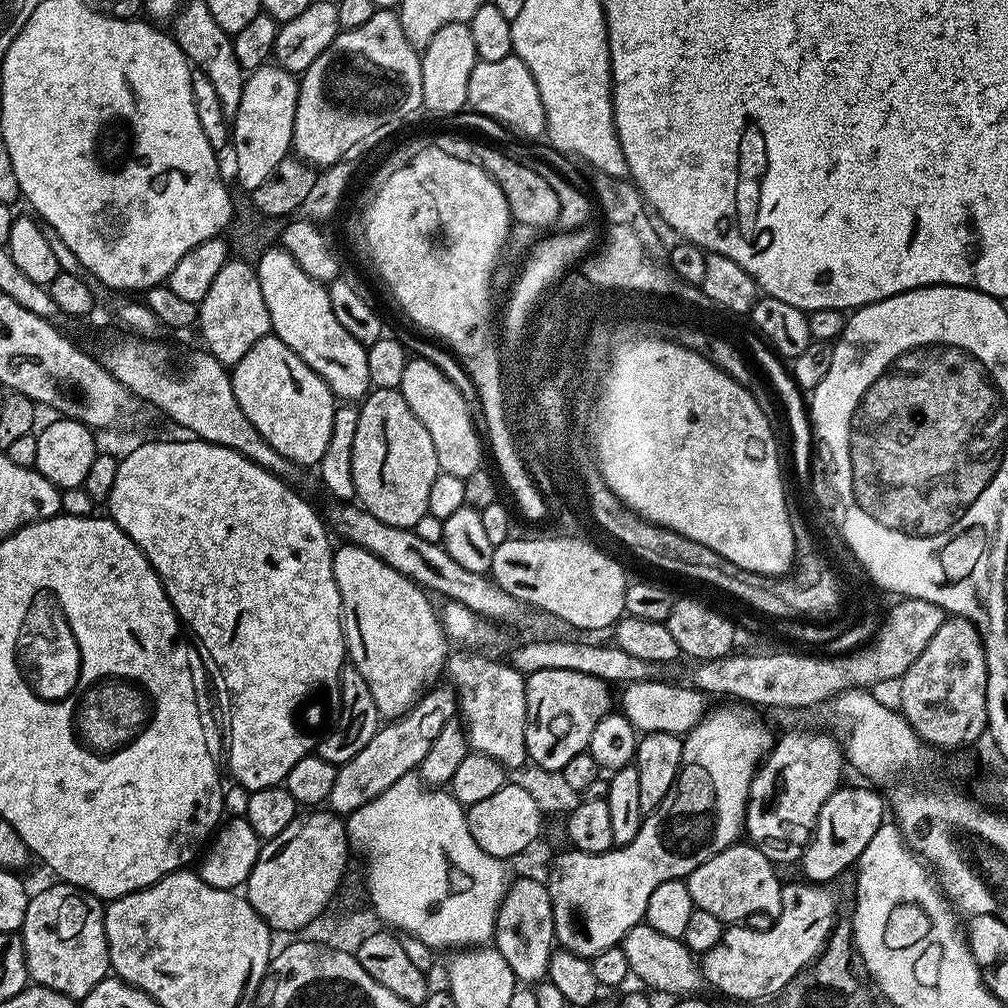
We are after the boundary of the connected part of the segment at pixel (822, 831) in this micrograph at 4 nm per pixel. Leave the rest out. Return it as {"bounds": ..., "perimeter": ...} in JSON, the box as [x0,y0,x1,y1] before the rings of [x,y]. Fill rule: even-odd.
{"bounds":[802,786,885,886],"perimeter":[[[841,786],[834,794],[830,794],[830,798],[826,798],[818,814],[816,829],[812,831],[812,838],[804,845],[802,865],[804,864],[803,879],[805,881],[824,886],[843,877],[847,873],[844,871],[851,864],[853,867],[859,861],[862,850],[866,850],[866,845],[870,843],[870,838],[874,838],[874,834],[878,834],[880,825],[885,823],[885,797],[883,800],[880,797],[883,795],[875,787],[863,787]]]}

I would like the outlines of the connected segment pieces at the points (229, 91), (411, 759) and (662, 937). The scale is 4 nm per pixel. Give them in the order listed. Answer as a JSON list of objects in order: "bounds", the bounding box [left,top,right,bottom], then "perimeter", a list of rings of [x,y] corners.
[{"bounds":[174,2,246,118],"perimeter":[[[203,2],[187,4],[185,3],[174,17],[175,42],[186,54],[189,65],[195,66],[202,74],[206,74],[206,78],[210,78],[210,83],[218,94],[218,102],[222,102],[222,114],[235,118],[238,114],[238,102],[242,102],[246,73],[242,66],[238,66],[238,58],[234,58],[232,36],[226,30],[222,30],[218,22],[214,22],[214,14],[210,14]]]},{"bounds":[326,682,459,814],"perimeter":[[[444,682],[442,686],[425,691],[411,711],[385,723],[350,762],[337,767],[334,785],[326,801],[327,807],[337,814],[353,812],[366,806],[366,802],[378,798],[382,790],[388,790],[399,778],[411,775],[419,769],[443,726],[455,719],[458,711],[459,696],[451,684]]]},{"bounds":[618,922,702,998],"perimeter":[[[641,922],[624,935],[618,947],[626,954],[626,962],[630,962],[631,975],[635,979],[637,976],[645,984],[641,985],[653,993],[669,992],[672,998],[692,998],[702,988],[701,965],[683,939],[675,940],[666,934],[658,934],[654,926]]]}]

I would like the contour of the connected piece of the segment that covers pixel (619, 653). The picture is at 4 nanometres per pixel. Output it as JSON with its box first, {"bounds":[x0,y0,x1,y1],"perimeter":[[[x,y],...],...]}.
{"bounds":[507,638,669,684],"perimeter":[[[534,638],[524,646],[516,647],[509,656],[507,663],[512,668],[527,676],[538,670],[572,669],[576,673],[590,674],[600,680],[615,684],[636,683],[638,681],[659,680],[667,677],[669,667],[660,662],[646,662],[645,659],[635,658],[632,654],[617,647],[615,644],[602,646],[584,642],[568,642],[566,638]]]}

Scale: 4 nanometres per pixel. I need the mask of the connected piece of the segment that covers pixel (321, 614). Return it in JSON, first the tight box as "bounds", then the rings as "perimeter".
{"bounds":[106,438,346,793],"perimeter":[[[195,438],[184,439],[188,440],[156,440],[153,444],[140,444],[125,458],[125,460],[118,463],[118,478],[114,478],[114,490],[110,490],[110,494],[106,501],[106,507],[108,507],[107,515],[137,546],[140,547],[142,554],[148,559],[150,566],[158,574],[158,578],[162,582],[162,586],[166,590],[170,602],[176,608],[177,616],[180,620],[190,620],[191,624],[196,627],[196,632],[204,639],[204,644],[207,644],[207,647],[210,650],[210,659],[212,659],[214,667],[220,672],[221,678],[226,681],[227,688],[232,688],[232,697],[234,697],[232,761],[228,763],[227,767],[230,769],[230,772],[232,772],[231,779],[235,781],[235,783],[241,784],[242,787],[248,789],[249,793],[254,793],[263,788],[274,788],[283,785],[284,779],[290,774],[290,770],[294,770],[294,762],[298,762],[304,756],[311,756],[317,751],[322,735],[322,729],[329,723],[328,716],[324,712],[336,714],[340,711],[340,671],[342,671],[346,663],[346,649],[344,647],[344,625],[342,623],[340,591],[334,582],[334,570],[332,569],[334,544],[331,544],[331,542],[328,541],[330,532],[326,527],[325,521],[322,519],[321,513],[319,516],[319,514],[316,513],[298,493],[296,493],[299,491],[297,491],[295,487],[289,486],[284,480],[283,482],[280,481],[274,473],[267,472],[262,465],[255,464],[252,460],[247,460],[242,454],[243,451],[211,444],[205,440],[197,440]]]}

